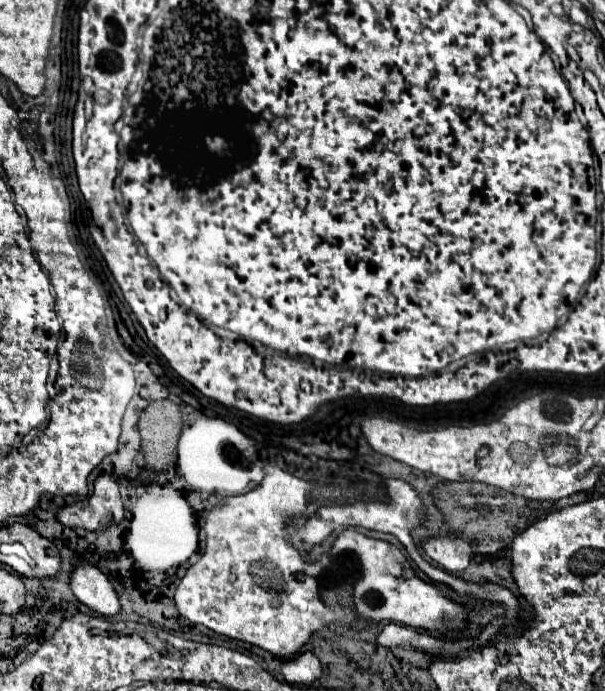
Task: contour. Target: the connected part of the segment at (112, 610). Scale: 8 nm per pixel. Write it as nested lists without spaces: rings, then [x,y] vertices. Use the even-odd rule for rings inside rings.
[[[78,558],[70,572],[70,588],[82,604],[98,614],[114,616],[120,612],[120,600],[108,576],[84,558]]]

